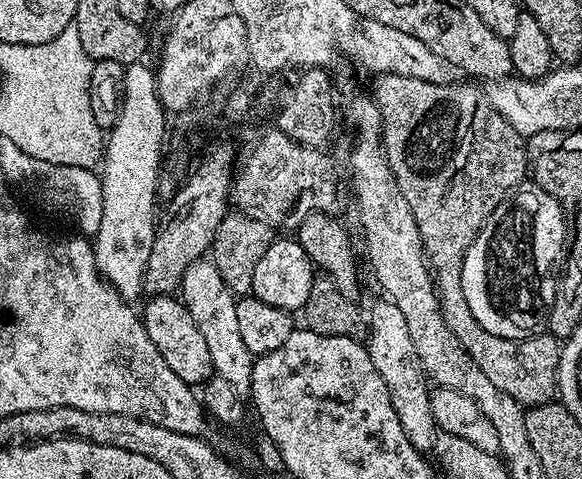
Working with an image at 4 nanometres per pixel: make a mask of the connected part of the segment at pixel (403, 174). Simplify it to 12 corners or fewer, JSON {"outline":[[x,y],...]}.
{"outline":[[383,75],[387,164],[448,330],[496,390],[551,403],[559,341],[472,318],[468,246],[527,179],[471,83]]}

